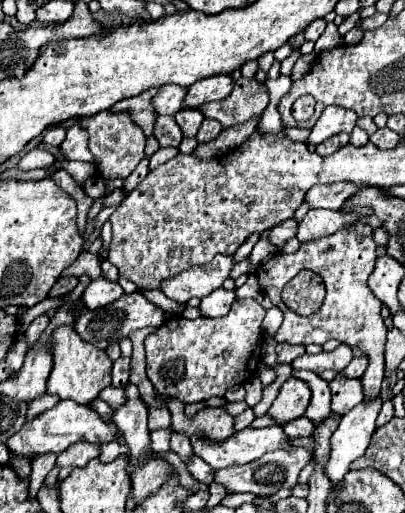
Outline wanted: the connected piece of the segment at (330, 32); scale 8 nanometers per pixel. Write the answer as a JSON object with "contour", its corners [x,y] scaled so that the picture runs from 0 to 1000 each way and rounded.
{"contour":[[[807,45],[798,66],[778,82],[775,99],[790,105],[798,99],[820,97],[847,86],[847,72],[835,62],[835,53],[822,45]]]}

